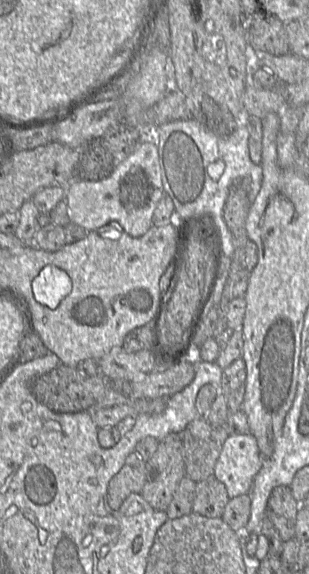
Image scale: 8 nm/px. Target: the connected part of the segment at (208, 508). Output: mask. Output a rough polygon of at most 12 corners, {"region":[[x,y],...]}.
{"region":[[213,475],[196,483],[192,511],[220,518],[229,500]]}

